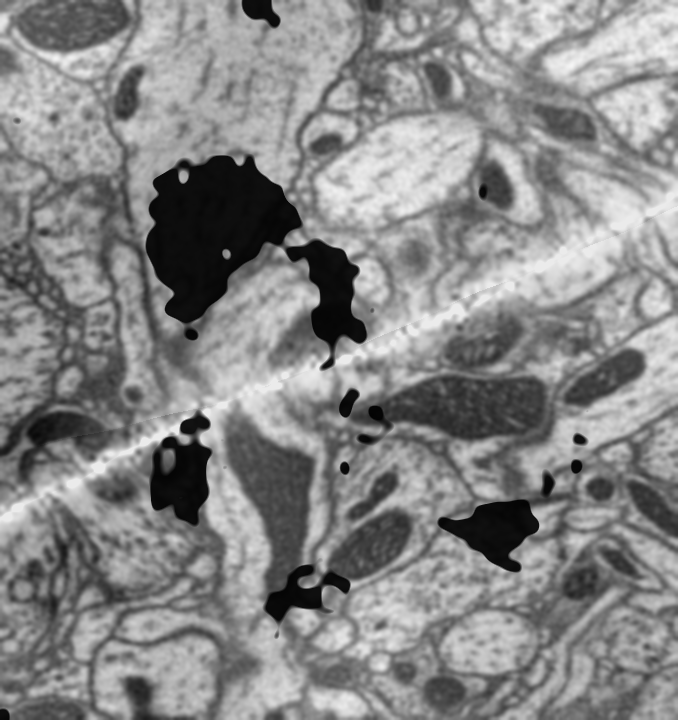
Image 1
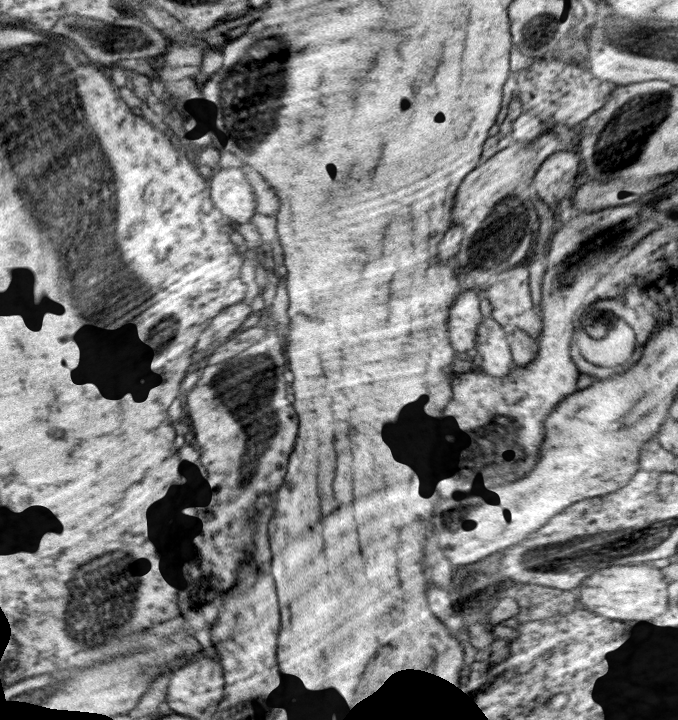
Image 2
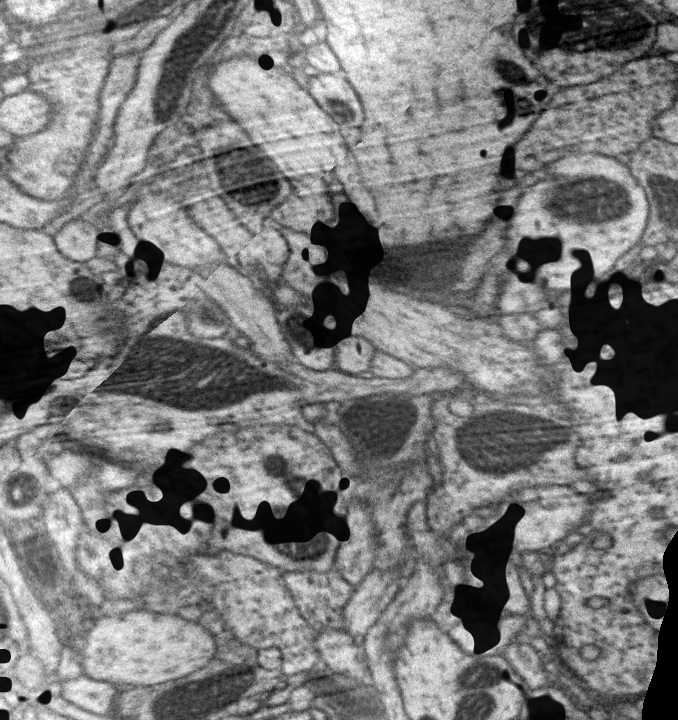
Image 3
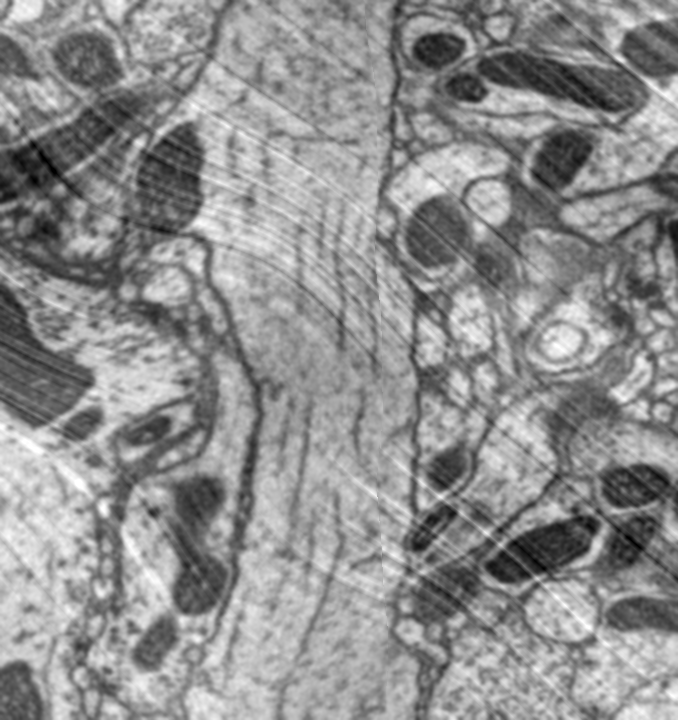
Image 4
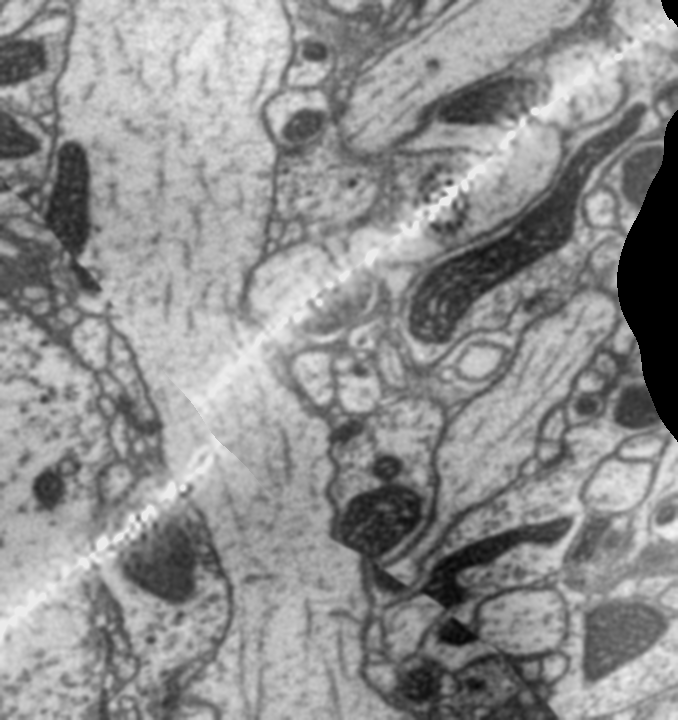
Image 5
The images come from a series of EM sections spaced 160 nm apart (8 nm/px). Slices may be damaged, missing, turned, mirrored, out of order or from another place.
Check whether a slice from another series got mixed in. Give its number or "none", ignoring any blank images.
none

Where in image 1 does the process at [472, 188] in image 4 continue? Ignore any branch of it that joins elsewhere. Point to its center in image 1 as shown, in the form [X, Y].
[368, 280]

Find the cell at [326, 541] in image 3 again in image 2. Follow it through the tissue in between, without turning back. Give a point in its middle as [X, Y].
[487, 435]

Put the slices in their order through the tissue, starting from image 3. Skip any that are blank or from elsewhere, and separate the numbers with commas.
3, 1, 5, 2, 4

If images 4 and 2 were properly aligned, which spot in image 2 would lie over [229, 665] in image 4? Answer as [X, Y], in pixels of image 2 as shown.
[306, 514]

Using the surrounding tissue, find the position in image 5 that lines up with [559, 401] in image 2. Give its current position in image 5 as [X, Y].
[437, 429]

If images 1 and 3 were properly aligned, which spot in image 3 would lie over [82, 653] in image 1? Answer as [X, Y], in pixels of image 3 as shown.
[525, 675]

